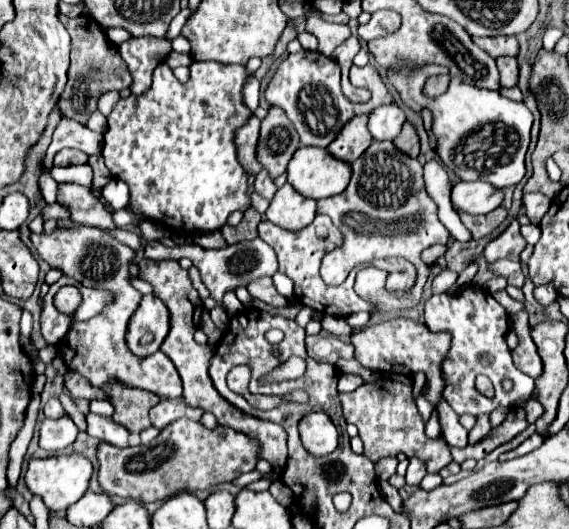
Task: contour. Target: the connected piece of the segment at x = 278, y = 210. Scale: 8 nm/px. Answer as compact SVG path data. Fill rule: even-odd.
M286 182L274 194L270 208L266 210L266 218L282 228L300 230L308 226L316 216L316 200L304 198Z

